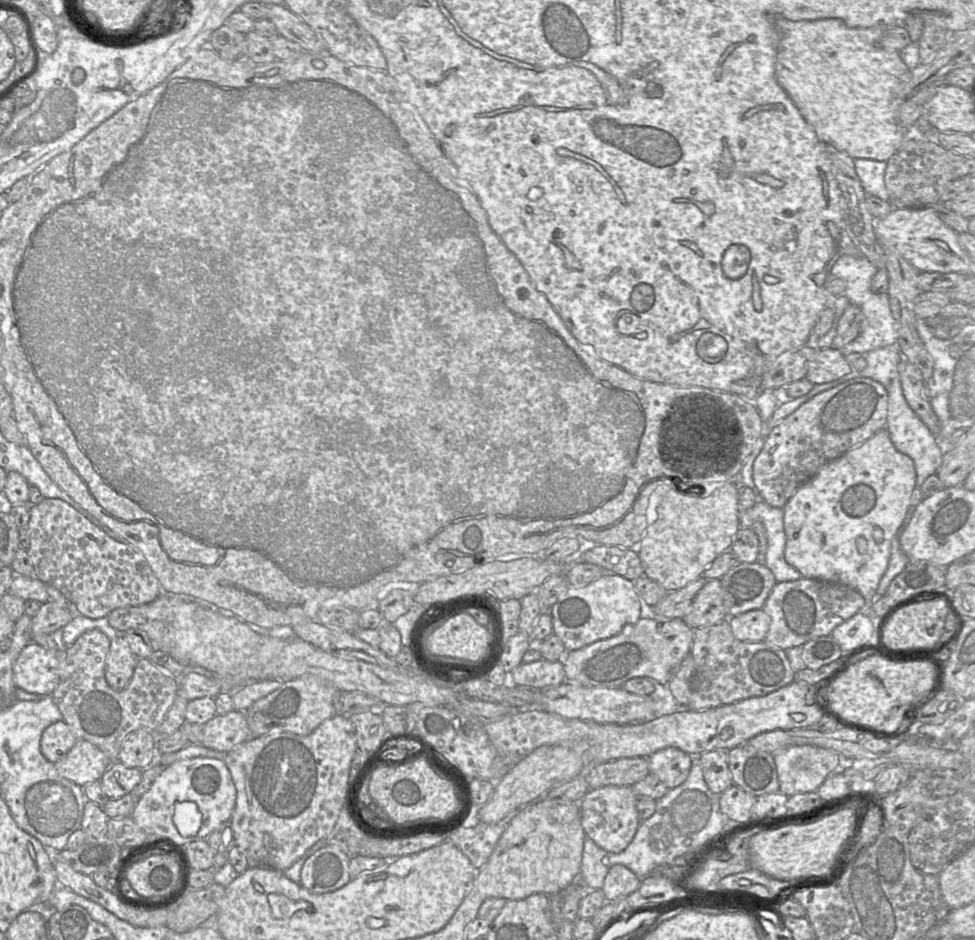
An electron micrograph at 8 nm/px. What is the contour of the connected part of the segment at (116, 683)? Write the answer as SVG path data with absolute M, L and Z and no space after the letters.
M117 635L112 639L105 666L105 678L108 685L114 690L127 687L138 659L123 635Z

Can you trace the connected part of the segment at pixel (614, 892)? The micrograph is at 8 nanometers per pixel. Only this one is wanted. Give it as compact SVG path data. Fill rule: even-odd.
M616 864L608 871L601 890L606 901L617 901L636 891L641 880L626 866Z

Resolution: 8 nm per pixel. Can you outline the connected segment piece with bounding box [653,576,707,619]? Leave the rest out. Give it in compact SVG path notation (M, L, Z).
M700 576L699 578L687 584L685 587L675 590L675 591L668 592L666 596L653 607L654 612L657 615L657 618L655 619L682 619L684 618L687 614L690 613L694 598L699 592L699 590L705 585L706 581L707 579Z

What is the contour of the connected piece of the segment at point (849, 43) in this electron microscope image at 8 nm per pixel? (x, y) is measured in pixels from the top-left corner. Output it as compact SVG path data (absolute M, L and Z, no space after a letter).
M777 17L775 22L778 38L777 77L779 82L801 108L820 138L837 150L846 152L853 159L861 158L887 162L905 140L906 129L899 122L899 108L907 99L905 98L905 85L910 80L911 70L903 63L899 53L889 52L880 46L880 40L885 29L886 26L883 25L852 28L838 19L789 20Z

